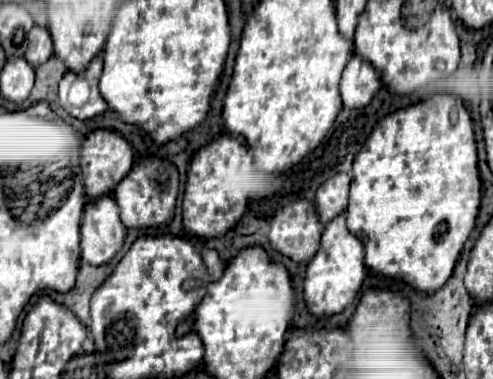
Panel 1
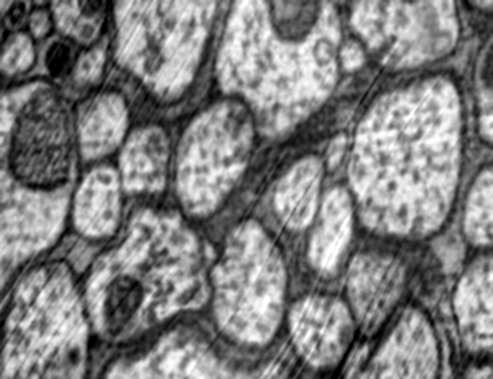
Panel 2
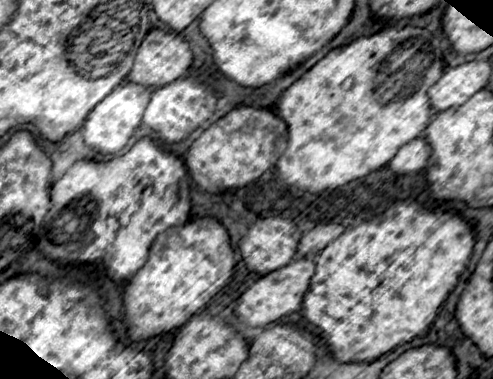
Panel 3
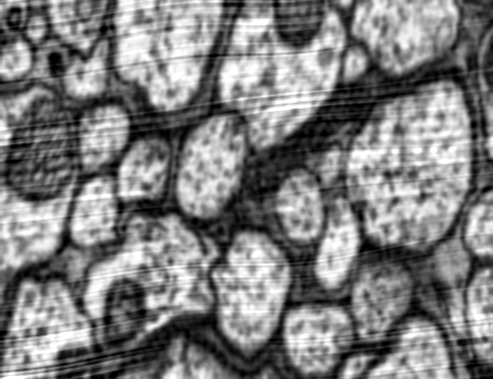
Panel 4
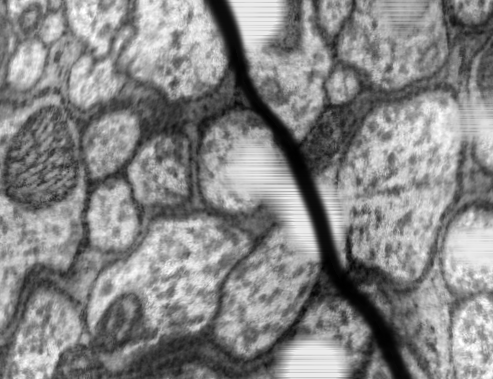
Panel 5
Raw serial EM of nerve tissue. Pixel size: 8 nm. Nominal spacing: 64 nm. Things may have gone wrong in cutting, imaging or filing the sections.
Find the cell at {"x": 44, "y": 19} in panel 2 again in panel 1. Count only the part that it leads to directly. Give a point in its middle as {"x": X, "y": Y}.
{"x": 40, "y": 48}

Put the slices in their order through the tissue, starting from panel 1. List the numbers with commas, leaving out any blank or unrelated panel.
1, 5, 3, 4, 2

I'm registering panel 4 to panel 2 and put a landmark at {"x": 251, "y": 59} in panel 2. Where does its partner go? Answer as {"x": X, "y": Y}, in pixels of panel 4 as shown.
{"x": 253, "y": 64}

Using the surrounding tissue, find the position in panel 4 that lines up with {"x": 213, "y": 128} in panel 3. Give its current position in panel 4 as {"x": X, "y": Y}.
{"x": 181, "y": 176}

